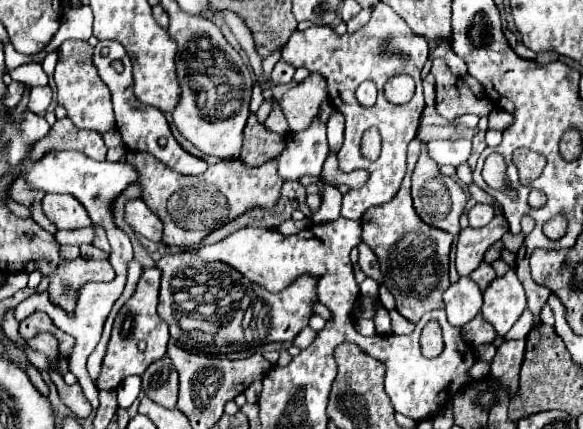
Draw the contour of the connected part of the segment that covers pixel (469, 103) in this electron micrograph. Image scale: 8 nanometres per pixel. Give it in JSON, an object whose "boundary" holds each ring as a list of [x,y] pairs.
{"boundary":[[[444,59],[432,63],[432,75],[436,77],[436,109],[444,119],[456,119],[464,113],[490,113],[494,105],[488,99],[478,99],[462,79],[458,79]]]}

